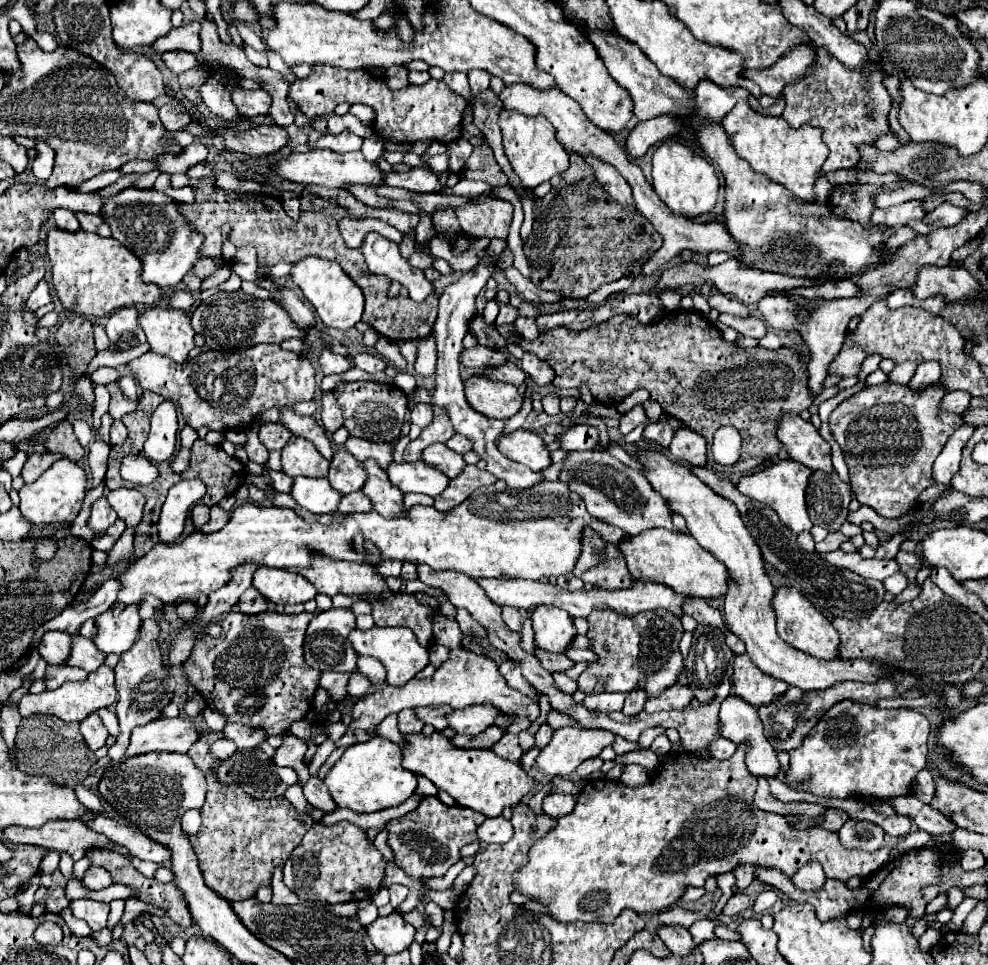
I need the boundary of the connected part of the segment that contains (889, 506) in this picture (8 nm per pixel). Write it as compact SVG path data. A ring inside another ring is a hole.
M886 381L874 387L864 387L860 393L842 401L834 409L830 415L830 431L844 451L844 459L850 469L850 485L862 505L872 507L878 515L888 519L904 517L918 507L920 493L934 485L934 459L944 449L948 437L964 423L962 415L940 409L944 395L946 391L940 383L924 389L908 389L908 385L894 385Z

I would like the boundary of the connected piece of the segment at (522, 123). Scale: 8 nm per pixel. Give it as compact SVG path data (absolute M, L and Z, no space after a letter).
M502 109L500 111L500 129L502 129L506 157L526 189L534 189L540 183L544 183L544 181L552 179L554 175L560 175L568 169L570 153L556 139L556 129L552 129L552 125L544 117L524 117L522 113L512 113L512 111Z

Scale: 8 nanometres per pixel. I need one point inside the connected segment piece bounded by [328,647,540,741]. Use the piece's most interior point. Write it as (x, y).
(463, 679)

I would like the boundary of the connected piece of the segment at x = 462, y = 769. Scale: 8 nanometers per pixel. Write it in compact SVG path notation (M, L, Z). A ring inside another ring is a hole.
M438 731L432 735L404 735L406 745L402 747L402 767L430 779L440 791L446 791L456 799L458 805L472 811L484 813L486 817L502 815L504 807L512 807L524 801L536 781L528 773L508 759L496 757L490 749L460 749L450 743L450 739Z

